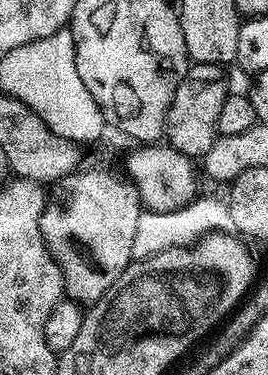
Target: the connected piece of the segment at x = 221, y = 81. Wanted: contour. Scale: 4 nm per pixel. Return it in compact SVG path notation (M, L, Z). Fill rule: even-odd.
M193 62L183 80L179 80L179 88L175 88L175 96L165 113L163 138L168 145L188 158L204 159L205 154L211 152L211 144L215 144L219 137L219 111L223 108L223 100L231 92L231 86L225 83L225 72L220 66Z

